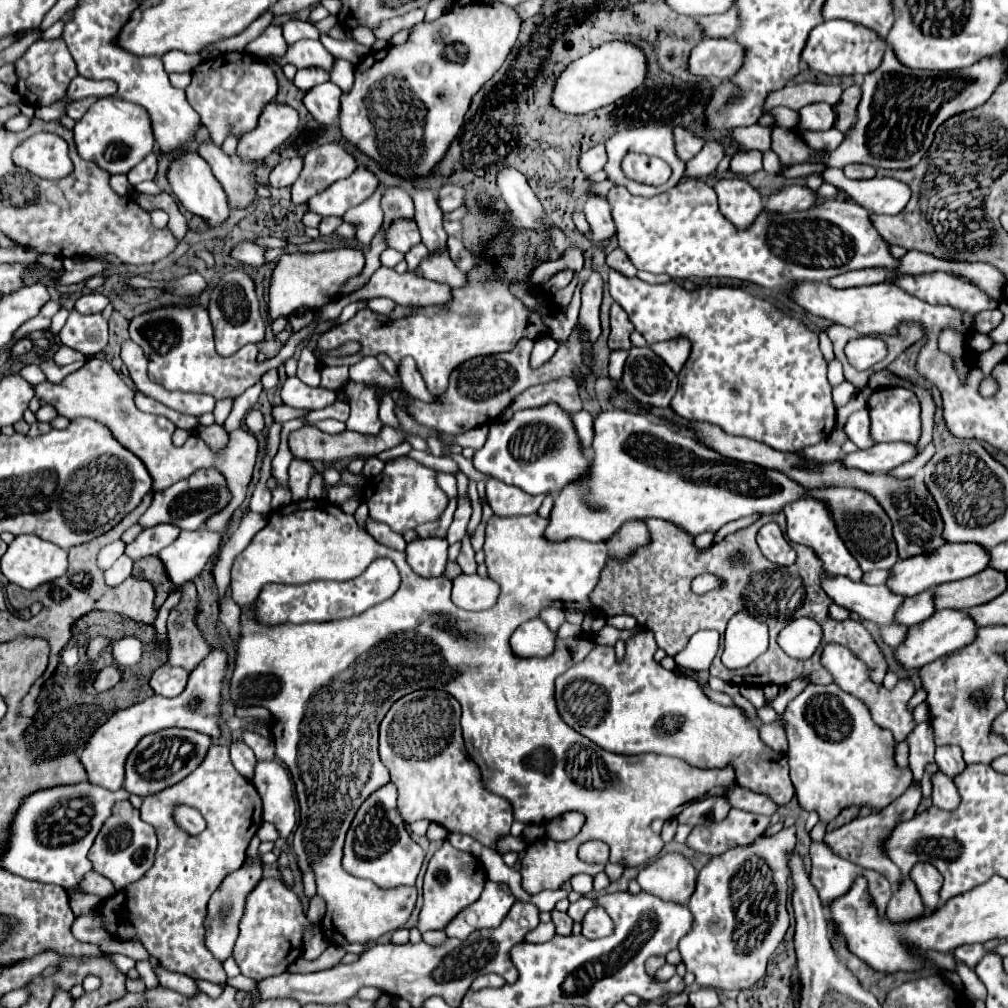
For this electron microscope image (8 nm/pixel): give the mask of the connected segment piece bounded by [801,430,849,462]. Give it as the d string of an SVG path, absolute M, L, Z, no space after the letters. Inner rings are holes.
M835 430L827 440L819 442L819 446L809 446L807 450L801 450L801 454L815 462L833 462L833 460L839 460L839 456L843 454L841 446L847 440L849 438L847 438L845 430Z

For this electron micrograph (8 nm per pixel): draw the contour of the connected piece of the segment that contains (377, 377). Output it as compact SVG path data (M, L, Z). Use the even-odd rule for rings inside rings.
M364 357L361 362L358 362L349 367L349 378L355 382L363 382L370 386L377 386L379 389L393 388L394 390L403 390L400 378L393 378L379 364L376 357Z

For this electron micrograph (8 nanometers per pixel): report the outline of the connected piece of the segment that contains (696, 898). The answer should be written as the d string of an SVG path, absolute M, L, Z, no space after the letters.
M783 828L779 834L767 838L767 836L761 836L757 838L753 844L749 846L739 846L739 848L731 848L727 850L725 854L721 856L715 856L711 858L697 874L697 888L693 892L693 896L689 898L689 904L687 908L691 910L693 914L693 924L691 924L691 930L679 940L679 952L681 952L681 958L683 958L683 964L687 966L687 972L693 972L695 974L695 982L703 988L717 988L717 990L747 990L751 986L755 986L763 976L765 976L765 970L767 970L767 962L769 962L769 956L777 950L777 946L783 942L783 936L789 928L789 912L787 912L787 890L789 890L789 854L793 852L795 848L795 828Z

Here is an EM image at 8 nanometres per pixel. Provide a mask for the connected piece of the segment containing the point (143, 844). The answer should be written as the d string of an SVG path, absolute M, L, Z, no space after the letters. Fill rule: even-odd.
M123 800L115 804L115 810L111 818L103 824L99 836L95 838L95 844L91 848L91 862L93 870L97 870L101 876L109 878L115 886L115 890L125 890L129 884L137 882L147 874L147 870L153 866L155 860L155 850L157 850L157 834L153 826L143 822L139 818L139 810L135 810L129 800Z

